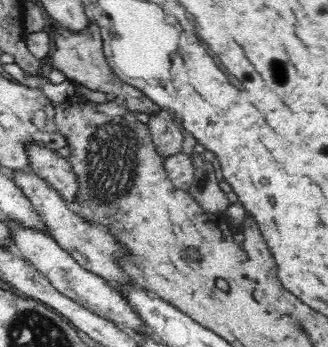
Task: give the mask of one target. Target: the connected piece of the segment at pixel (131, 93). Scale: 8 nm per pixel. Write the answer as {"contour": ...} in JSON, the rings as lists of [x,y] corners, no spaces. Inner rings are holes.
{"contour":[[[90,20],[86,29],[79,32],[65,29],[63,26],[55,29],[53,32],[53,44],[55,44],[55,52],[47,60],[48,69],[60,70],[69,81],[75,84],[83,84],[83,86],[93,91],[103,92],[103,94],[106,94],[108,101],[125,105],[129,110],[134,110],[134,112],[145,112],[148,115],[162,113],[157,103],[153,102],[138,88],[123,82],[112,71],[104,55],[100,28],[93,20]]]}

